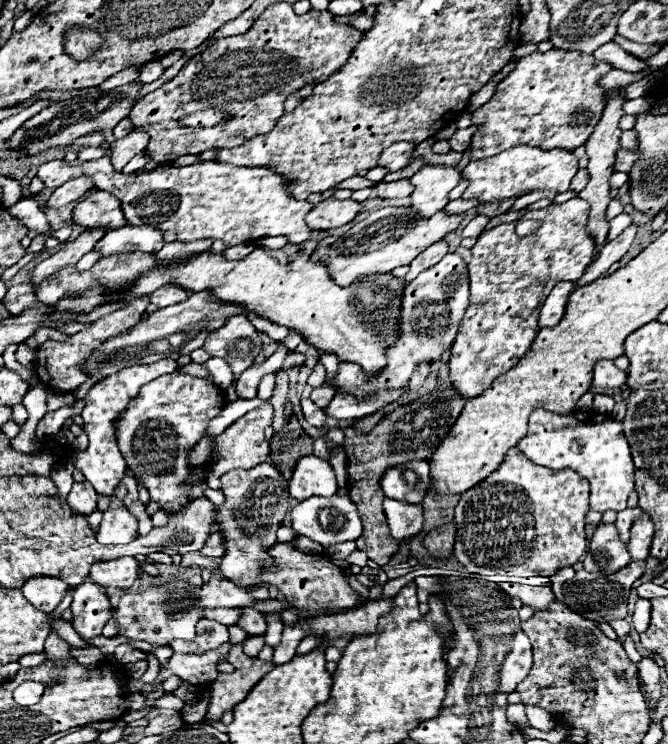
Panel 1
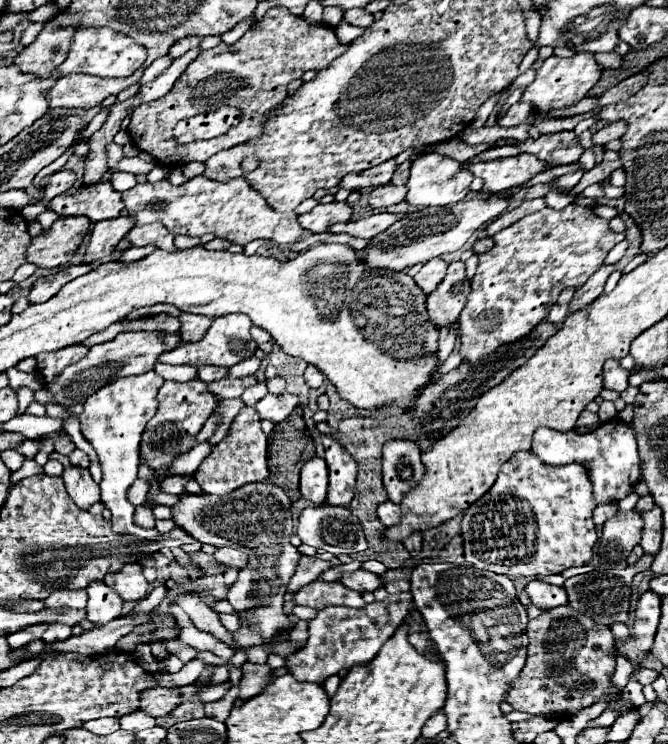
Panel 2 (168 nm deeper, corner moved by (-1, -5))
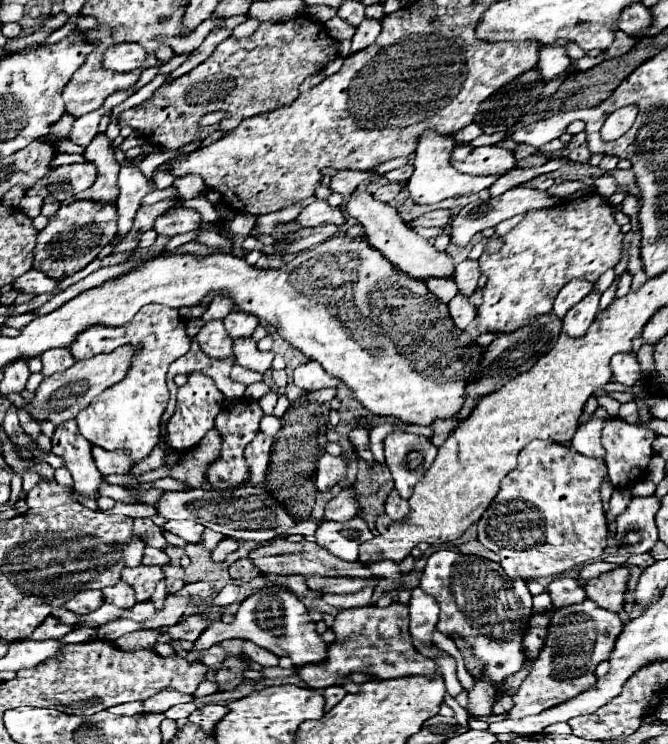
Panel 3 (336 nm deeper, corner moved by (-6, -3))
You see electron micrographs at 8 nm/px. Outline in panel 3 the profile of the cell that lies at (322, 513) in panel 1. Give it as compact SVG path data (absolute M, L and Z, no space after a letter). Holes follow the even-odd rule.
M354 516L346 522L320 520L316 528L316 542L330 550L334 556L354 562L358 558L360 544L372 540L372 532L362 516Z

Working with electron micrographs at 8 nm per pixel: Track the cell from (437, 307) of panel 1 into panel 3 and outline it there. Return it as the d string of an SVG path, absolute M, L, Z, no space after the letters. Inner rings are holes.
M464 260L460 264L456 264L454 270L454 280L458 284L458 292L462 296L472 296L476 290L476 282L480 278L480 266L478 260Z

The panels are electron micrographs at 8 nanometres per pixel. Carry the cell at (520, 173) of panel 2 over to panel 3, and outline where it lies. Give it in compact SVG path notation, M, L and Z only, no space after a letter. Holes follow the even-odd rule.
M458 146L454 148L454 168L476 176L504 176L512 172L514 154L500 146Z

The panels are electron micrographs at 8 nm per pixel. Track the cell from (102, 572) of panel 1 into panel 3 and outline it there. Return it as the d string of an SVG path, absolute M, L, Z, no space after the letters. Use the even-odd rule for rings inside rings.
M136 566L136 568L126 568L122 570L122 580L128 582L134 592L136 592L136 600L144 602L150 600L150 596L154 594L156 582L162 580L162 568L160 566Z

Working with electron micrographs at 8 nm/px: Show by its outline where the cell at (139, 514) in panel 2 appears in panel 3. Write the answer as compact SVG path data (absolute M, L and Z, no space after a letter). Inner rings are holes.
M136 518L134 520L134 534L138 538L142 538L148 546L158 546L158 548L166 546L166 538L164 538L162 530L150 518Z

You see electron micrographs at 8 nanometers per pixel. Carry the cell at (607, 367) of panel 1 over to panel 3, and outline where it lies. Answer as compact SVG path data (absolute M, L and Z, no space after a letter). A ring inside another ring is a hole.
M634 352L614 354L610 364L612 364L612 372L614 372L616 382L620 382L624 386L632 386L636 380L642 378L642 372L640 372L640 366L638 366Z

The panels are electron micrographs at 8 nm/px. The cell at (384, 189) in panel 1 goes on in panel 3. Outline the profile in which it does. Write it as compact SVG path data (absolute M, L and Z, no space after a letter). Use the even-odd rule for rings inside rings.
M390 182L390 184L384 184L380 186L376 192L374 192L374 198L380 200L380 202L392 202L400 192L404 190L404 184L396 184L396 182Z

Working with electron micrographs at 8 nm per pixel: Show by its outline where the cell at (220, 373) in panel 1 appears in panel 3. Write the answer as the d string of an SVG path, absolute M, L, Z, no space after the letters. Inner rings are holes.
M252 338L248 340L238 340L234 344L234 354L236 362L248 370L264 374L274 360L275 354L272 351L260 351L256 348L256 342Z

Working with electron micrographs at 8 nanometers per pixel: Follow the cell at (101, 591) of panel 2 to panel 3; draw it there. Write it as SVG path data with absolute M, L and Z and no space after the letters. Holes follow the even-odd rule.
M122 580L118 584L114 584L114 586L104 588L102 594L104 594L104 602L114 604L118 608L132 608L136 604L134 590L126 582L122 582Z

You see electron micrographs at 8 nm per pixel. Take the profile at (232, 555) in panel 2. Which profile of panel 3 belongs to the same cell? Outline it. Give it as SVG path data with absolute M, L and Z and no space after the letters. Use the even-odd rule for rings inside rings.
M278 540L278 542L272 542L272 544L266 544L266 546L250 550L248 558L258 566L262 576L278 574L278 572L302 574L302 576L312 576L312 574L318 574L318 576L360 576L360 578L372 576L368 572L368 568L364 568L364 564L338 560L334 554L328 554L326 548L320 548L316 542L308 542L308 540L302 540L302 542Z

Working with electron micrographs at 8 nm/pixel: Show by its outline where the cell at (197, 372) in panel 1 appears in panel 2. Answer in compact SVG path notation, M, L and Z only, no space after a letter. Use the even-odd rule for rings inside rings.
M247 376L247 378L225 378L225 380L217 380L217 382L211 382L207 384L209 390L219 398L219 400L225 400L225 398L237 398L243 394L245 388L253 386L257 380L255 376Z

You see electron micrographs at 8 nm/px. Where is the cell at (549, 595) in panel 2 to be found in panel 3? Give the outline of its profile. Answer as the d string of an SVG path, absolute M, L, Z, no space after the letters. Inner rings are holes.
M564 576L554 578L548 584L548 594L552 598L554 608L562 608L562 606L570 606L570 604L578 604L578 602L586 600L582 582L576 582L576 580L564 578Z

